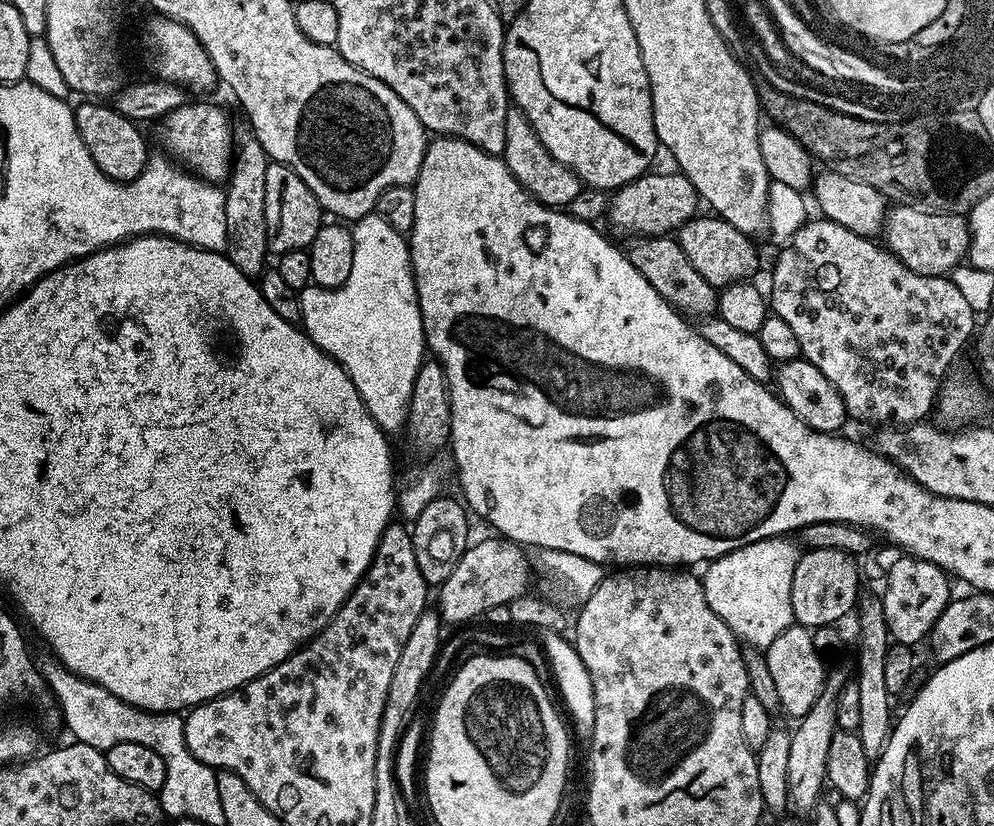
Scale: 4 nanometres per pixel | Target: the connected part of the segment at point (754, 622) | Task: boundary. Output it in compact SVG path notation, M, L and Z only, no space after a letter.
M792 538L759 540L727 552L703 569L702 583L710 610L745 645L766 650L782 630L793 627L790 590L794 566L798 566L802 555L798 544L797 548Z

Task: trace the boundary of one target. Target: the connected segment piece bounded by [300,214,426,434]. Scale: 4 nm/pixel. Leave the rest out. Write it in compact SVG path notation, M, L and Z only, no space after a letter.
M375 214L355 221L351 230L354 238L354 266L350 266L350 278L346 278L340 288L309 286L303 289L300 324L321 350L346 370L376 425L383 428L385 433L392 434L395 428L403 429L408 423L408 407L412 405L414 384L418 370L426 359L424 323L416 279L412 276L410 244L405 233L394 230L386 218Z

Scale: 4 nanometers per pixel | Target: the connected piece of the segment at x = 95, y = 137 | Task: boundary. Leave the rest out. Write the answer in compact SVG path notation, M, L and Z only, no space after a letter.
M84 102L88 104L75 105L76 132L82 134L84 148L90 150L90 158L112 180L127 182L136 180L138 174L148 165L150 149L144 141L144 136L139 132L137 121L128 120L118 114L115 108L104 102Z

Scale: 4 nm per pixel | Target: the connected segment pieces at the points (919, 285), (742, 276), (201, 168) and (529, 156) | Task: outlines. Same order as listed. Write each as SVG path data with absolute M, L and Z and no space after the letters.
M812 218L803 224L792 236L787 244L779 249L776 256L776 265L772 268L772 296L770 292L770 308L782 322L787 322L794 330L794 335L798 337L800 343L800 355L803 359L809 360L842 394L842 400L846 406L849 417L856 420L873 420L876 426L907 426L909 424L919 424L925 419L928 411L935 409L938 404L938 397L945 387L946 379L944 375L948 372L948 367L956 360L956 355L964 348L964 343L973 339L978 328L978 314L966 302L966 298L958 291L958 286L948 276L923 276L914 274L914 270L907 268L893 252L889 252L887 247L876 245L875 239L867 236L859 236L846 226L838 226L838 222L830 222L823 218Z
M707 215L688 220L678 229L678 239L686 258L690 258L690 266L694 266L694 270L698 270L698 274L718 290L751 281L752 275L760 268L760 256L752 245L755 244L753 239L719 216Z
M185 102L178 110L164 117L159 127L160 136L169 148L167 151L193 176L209 182L227 181L234 159L234 132L232 136L228 116L218 105Z
M515 106L509 107L506 114L506 146L502 159L510 174L514 174L517 182L528 191L528 195L548 208L567 209L581 190L580 179L576 177L574 170L562 166L562 162L558 162L558 158L554 158L554 154L550 154L550 150L542 146L538 134L534 134L530 122L524 117L524 111Z

